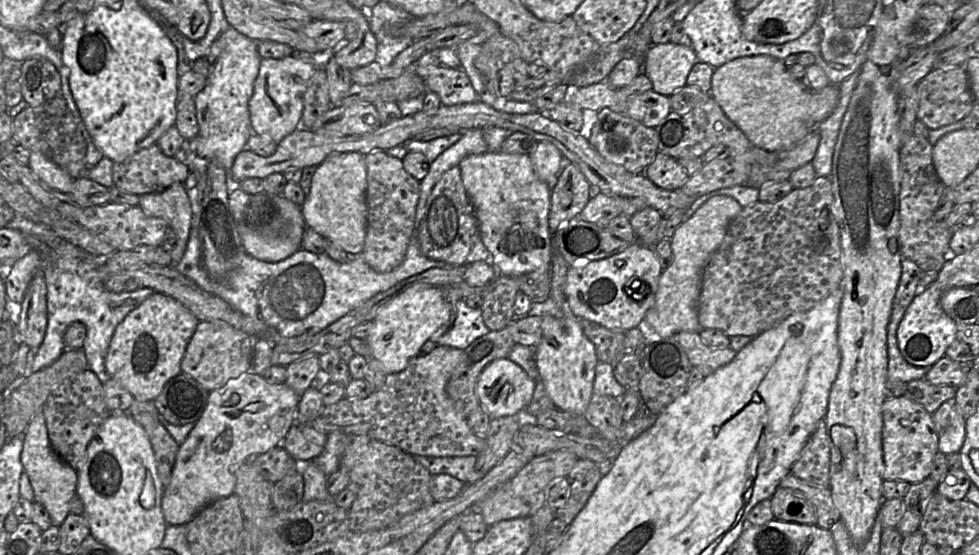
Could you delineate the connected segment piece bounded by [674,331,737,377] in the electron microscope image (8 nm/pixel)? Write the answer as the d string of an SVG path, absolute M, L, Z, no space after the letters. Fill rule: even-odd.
M681 331L674 337L685 350L692 366L703 371L705 377L730 363L737 354L729 347L725 349L709 347L697 332Z

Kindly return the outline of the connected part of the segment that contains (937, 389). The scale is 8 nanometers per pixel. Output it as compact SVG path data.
M925 378L911 380L906 383L904 395L921 404L929 413L934 413L940 405L953 399L957 388L949 385L934 385Z

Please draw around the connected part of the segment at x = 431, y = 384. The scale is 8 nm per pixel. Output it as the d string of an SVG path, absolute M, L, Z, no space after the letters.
M437 346L424 356L412 358L401 372L390 373L382 387L366 398L343 398L323 406L321 413L308 424L328 434L341 431L365 435L396 446L415 456L478 456L485 448L485 438L474 433L467 417L460 414L446 392L446 385L462 358L463 350Z

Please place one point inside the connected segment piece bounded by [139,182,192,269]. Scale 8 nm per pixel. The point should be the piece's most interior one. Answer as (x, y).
(173, 205)

